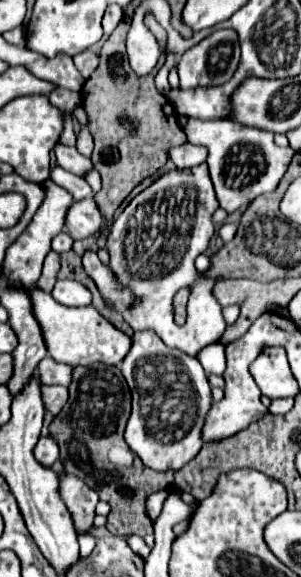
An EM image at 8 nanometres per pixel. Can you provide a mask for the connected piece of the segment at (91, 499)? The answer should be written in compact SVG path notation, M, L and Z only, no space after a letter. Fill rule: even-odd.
M60 473L60 497L68 511L72 511L72 521L76 523L78 535L92 533L98 495L80 477Z

